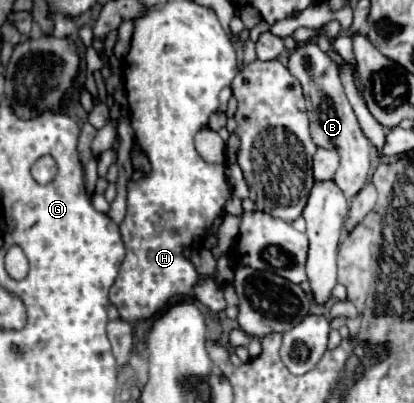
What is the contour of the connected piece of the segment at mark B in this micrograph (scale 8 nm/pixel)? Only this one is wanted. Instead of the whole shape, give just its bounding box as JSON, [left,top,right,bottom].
[288,42,372,200]

